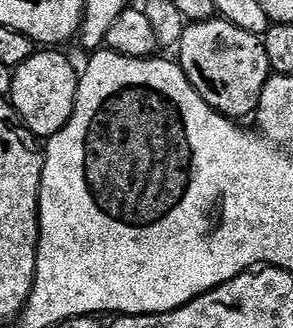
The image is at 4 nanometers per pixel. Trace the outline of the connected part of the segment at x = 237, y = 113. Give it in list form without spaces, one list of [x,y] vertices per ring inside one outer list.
[[[218,17],[200,23],[188,22],[177,54],[179,68],[193,85],[196,96],[217,114],[243,119],[258,112],[261,93],[273,74],[260,36],[245,33],[245,29],[237,29],[237,25]]]

